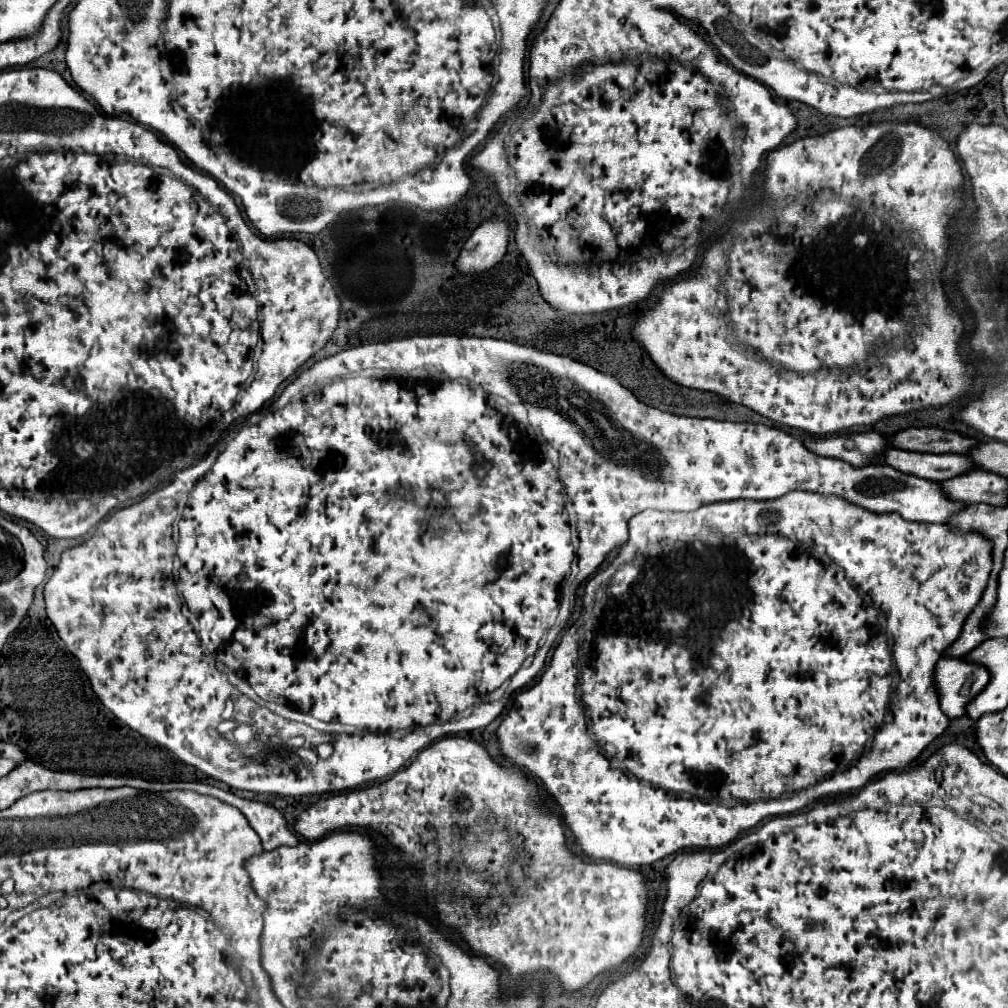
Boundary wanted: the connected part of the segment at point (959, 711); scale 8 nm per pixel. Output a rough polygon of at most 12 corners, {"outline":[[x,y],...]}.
{"outline":[[945,656],[935,668],[939,704],[951,718],[989,684],[989,670]]}

